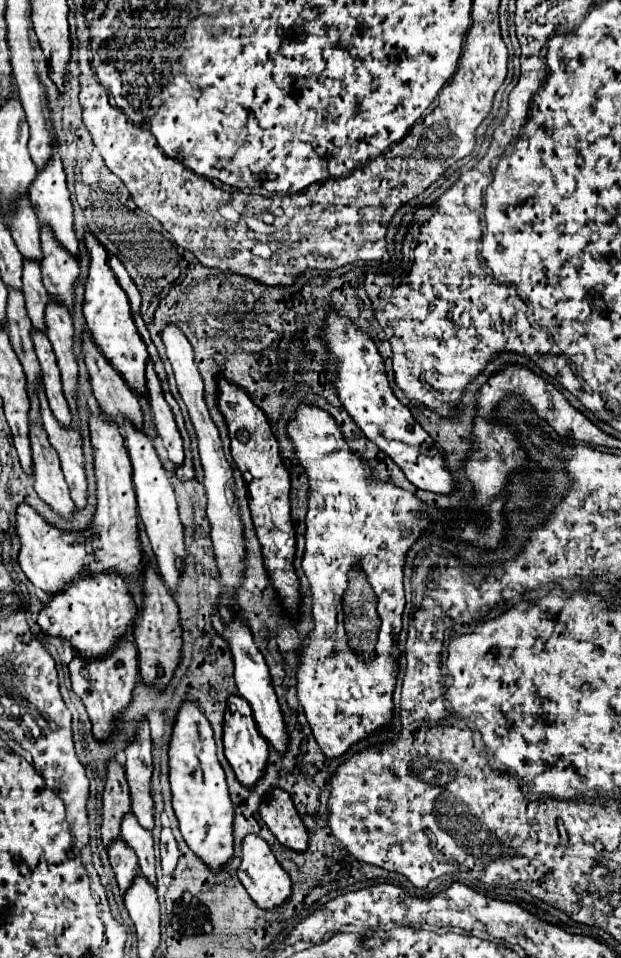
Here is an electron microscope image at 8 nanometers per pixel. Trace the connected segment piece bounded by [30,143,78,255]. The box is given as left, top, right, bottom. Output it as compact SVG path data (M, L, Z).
M58 143L52 145L52 153L56 153L56 157L52 157L52 161L48 165L44 165L44 169L38 171L36 179L30 185L30 201L32 201L32 207L38 215L38 223L40 225L50 225L58 243L64 245L64 249L70 251L72 255L78 255L78 239L74 235L72 203L70 203L70 193L66 189L66 177L64 177L62 161L60 161L60 155L58 155Z

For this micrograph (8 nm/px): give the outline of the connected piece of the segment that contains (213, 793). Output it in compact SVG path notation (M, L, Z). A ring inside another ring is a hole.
M192 699L182 701L176 713L172 737L168 745L168 767L170 767L172 807L180 823L180 833L188 843L188 847L210 869L216 871L234 855L234 843L232 843L234 807L228 795L224 769L216 757L212 727L206 715Z

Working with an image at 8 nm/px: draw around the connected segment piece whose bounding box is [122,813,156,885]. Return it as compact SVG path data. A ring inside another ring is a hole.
M128 813L122 821L122 839L136 851L140 873L156 885L156 873L154 873L154 849L152 849L152 831L144 829L134 813Z

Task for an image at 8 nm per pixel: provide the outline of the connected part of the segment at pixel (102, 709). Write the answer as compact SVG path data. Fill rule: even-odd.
M122 637L116 647L100 657L100 661L84 661L80 653L74 653L74 659L68 665L72 689L86 705L86 711L92 721L92 733L96 739L106 739L112 731L112 719L124 711L132 699L132 687L138 675L138 651L130 637Z

